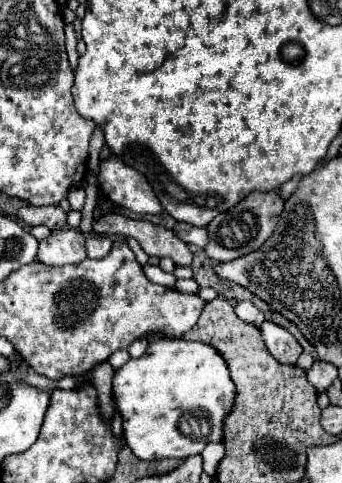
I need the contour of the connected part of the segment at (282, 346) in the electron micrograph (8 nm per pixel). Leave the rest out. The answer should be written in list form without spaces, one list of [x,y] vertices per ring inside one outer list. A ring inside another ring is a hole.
[[[266,320],[262,322],[260,330],[262,330],[262,338],[266,342],[268,352],[276,360],[280,360],[282,364],[296,364],[298,356],[302,354],[302,346],[296,342],[296,338],[286,328]]]

